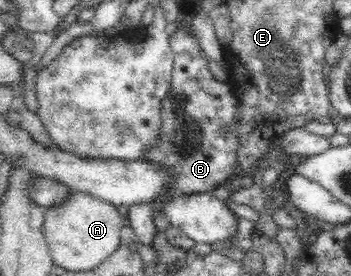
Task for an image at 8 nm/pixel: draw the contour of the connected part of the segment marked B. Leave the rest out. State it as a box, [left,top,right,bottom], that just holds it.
[126,25,238,246]

